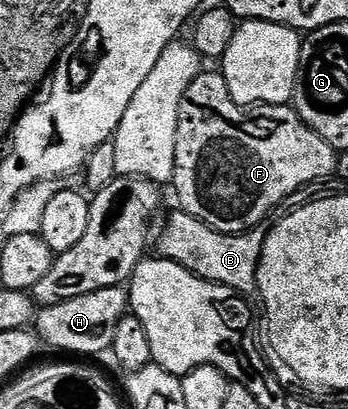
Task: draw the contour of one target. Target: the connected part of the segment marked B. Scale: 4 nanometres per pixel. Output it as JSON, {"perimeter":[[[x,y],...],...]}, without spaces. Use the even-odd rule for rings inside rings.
{"perimeter":[[[179,208],[173,210],[173,214],[165,220],[164,231],[160,234],[159,257],[168,258],[174,264],[194,272],[202,280],[235,290],[241,296],[255,295],[257,293],[256,273],[264,247],[265,231],[260,228],[253,228],[245,230],[242,234],[224,234],[220,230],[215,230],[213,226],[208,226],[202,220],[190,216],[184,210]]]}

